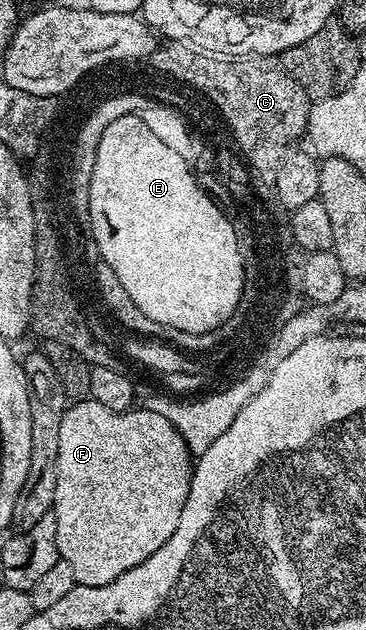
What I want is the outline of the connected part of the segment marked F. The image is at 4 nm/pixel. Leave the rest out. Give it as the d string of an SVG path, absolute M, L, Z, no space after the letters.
M91 399L78 400L70 403L63 414L63 422L59 426L59 450L57 451L57 477L55 478L55 498L53 499L53 513L55 514L55 530L57 531L57 545L61 559L71 566L78 584L83 586L107 586L107 582L115 582L119 574L127 574L139 562L147 562L155 550L159 550L175 534L179 526L179 514L183 514L183 506L191 490L194 457L191 455L187 442L183 442L183 434L167 422L161 414L155 414L144 406L134 406L127 412L107 410L107 406L99 406L99 402Z

